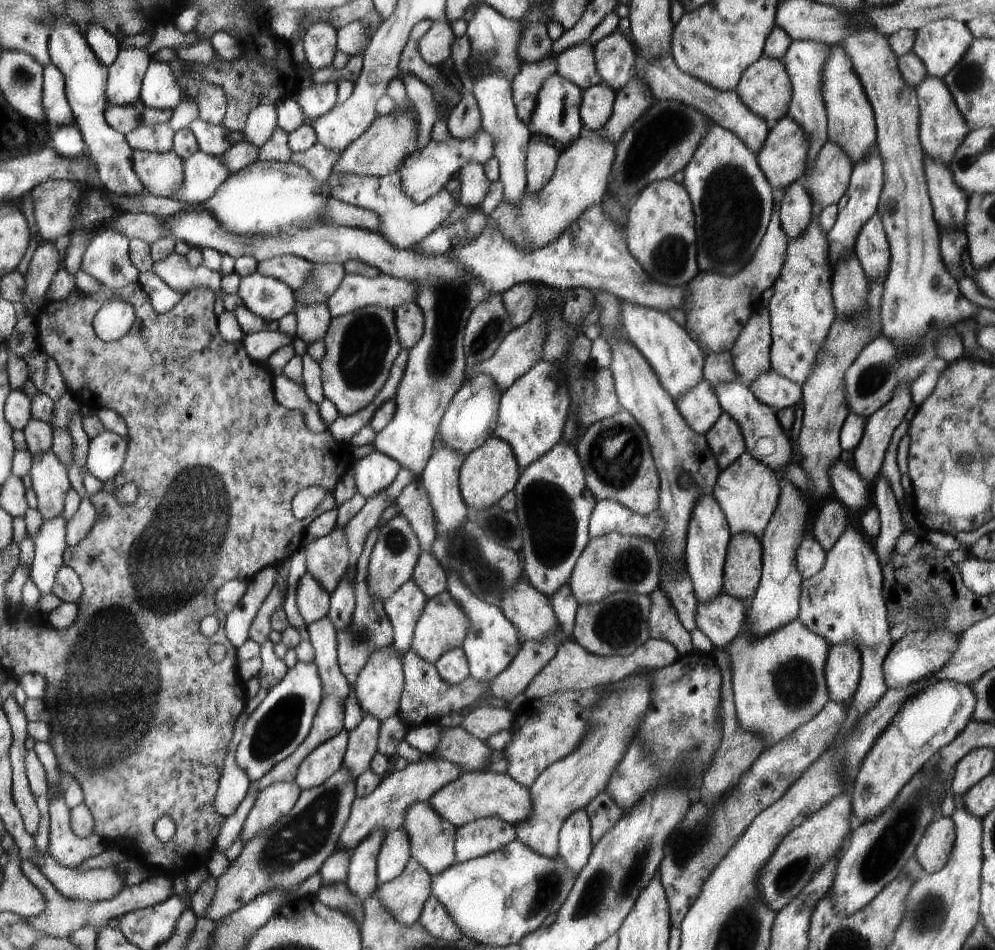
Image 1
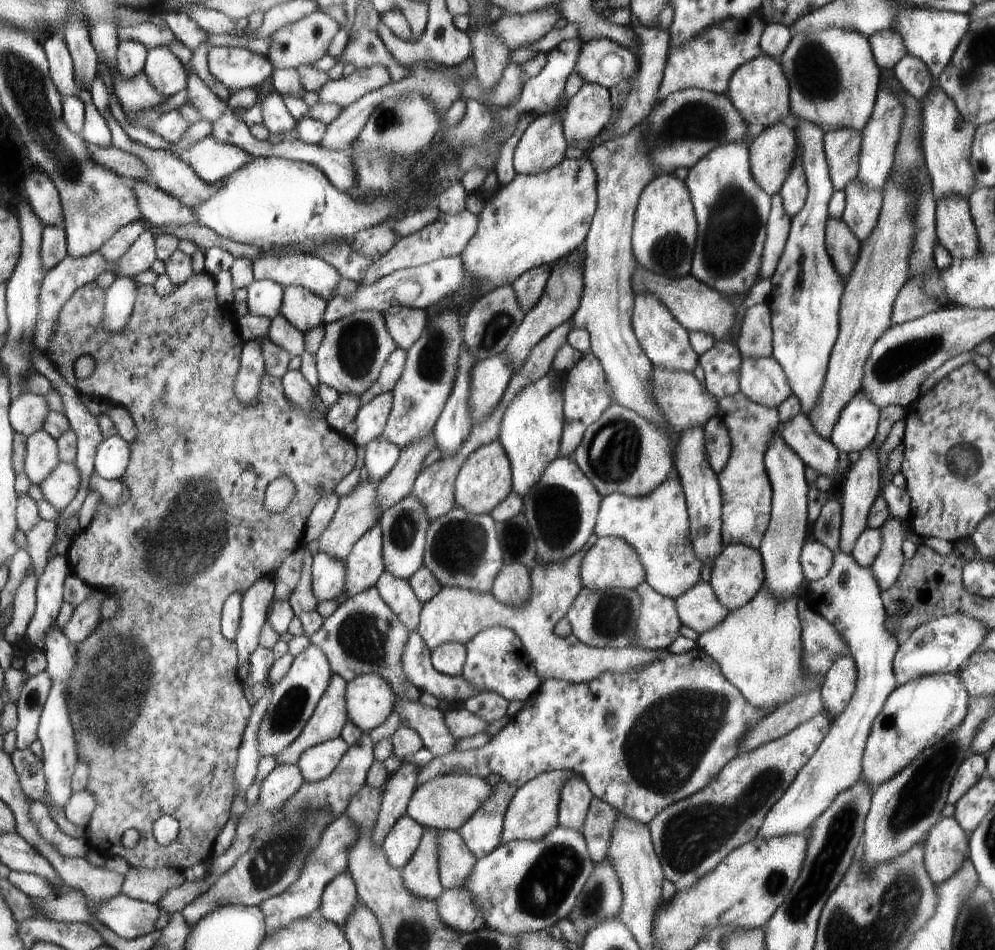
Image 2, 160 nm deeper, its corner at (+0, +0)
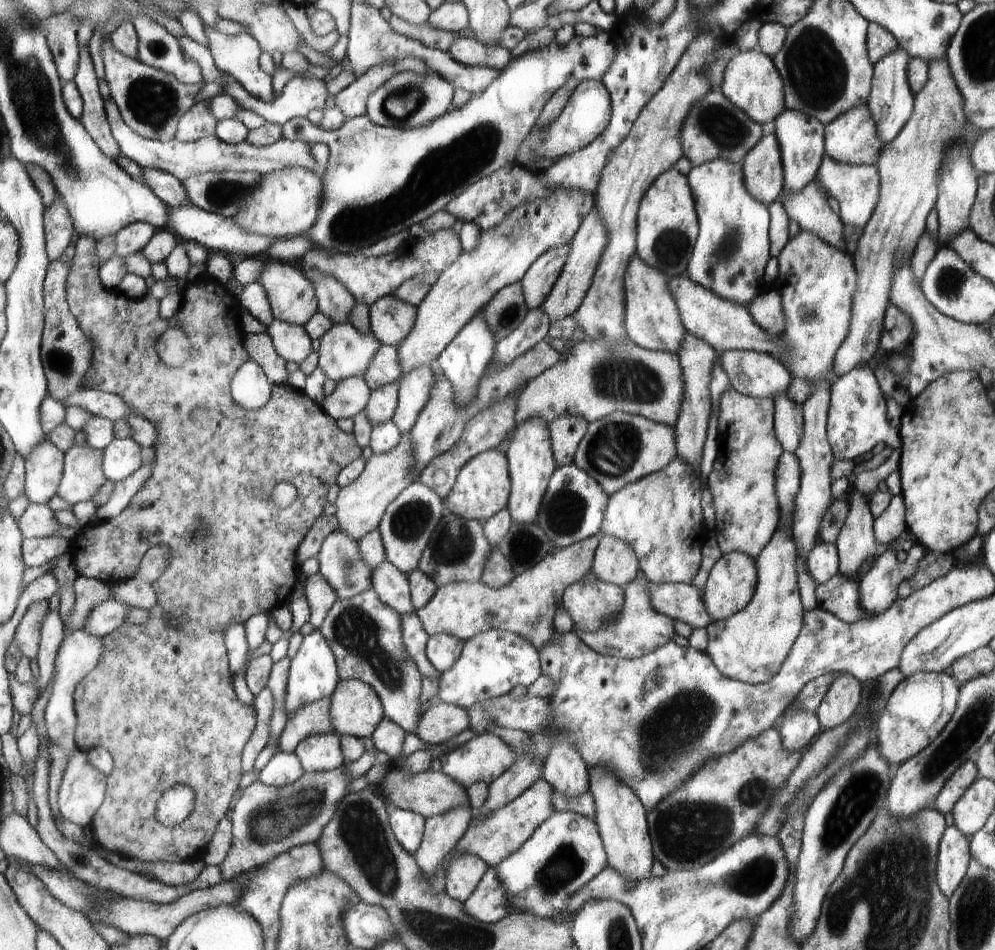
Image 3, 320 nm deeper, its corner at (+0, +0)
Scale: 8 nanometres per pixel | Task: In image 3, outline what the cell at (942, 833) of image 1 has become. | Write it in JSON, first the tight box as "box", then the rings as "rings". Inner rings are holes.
{"box":[939,827,971,898],"rings":[[[948,827],[939,850],[939,885],[948,898],[962,884],[971,859],[970,838],[959,827]]]}

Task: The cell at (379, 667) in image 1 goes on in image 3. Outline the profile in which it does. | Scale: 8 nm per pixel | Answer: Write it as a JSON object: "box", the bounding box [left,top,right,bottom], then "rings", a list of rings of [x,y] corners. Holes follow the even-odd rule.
{"box":[330,679,383,740],"rings":[[[339,679],[330,696],[331,721],[339,736],[366,740],[383,720],[383,703],[376,691],[358,679]]]}

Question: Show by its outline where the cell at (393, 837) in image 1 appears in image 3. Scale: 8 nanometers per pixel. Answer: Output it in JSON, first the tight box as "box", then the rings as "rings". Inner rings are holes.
{"box":[390,808,425,855],"rings":[[[396,808],[390,814],[390,827],[400,844],[414,855],[423,839],[425,818],[416,811]]]}

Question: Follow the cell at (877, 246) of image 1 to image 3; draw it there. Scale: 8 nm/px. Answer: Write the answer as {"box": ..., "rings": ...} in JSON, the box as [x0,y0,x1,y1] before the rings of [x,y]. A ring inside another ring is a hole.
{"box":[815,155,879,227],"rings":[[[824,155],[821,166],[817,170],[815,178],[827,191],[828,196],[838,200],[840,206],[840,218],[844,225],[862,227],[870,220],[879,199],[879,174],[876,165],[851,165],[834,160]]]}

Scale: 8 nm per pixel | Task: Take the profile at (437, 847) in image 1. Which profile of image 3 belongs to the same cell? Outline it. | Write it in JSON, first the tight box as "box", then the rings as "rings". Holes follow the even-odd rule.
{"box":[446,855,489,902],"rings":[[[474,855],[455,857],[447,873],[446,893],[460,902],[467,901],[489,868],[483,859]]]}

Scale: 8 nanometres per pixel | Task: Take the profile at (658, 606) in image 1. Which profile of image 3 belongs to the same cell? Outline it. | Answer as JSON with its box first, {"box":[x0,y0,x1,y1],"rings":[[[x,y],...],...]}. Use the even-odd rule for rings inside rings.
{"box":[573,570,674,659],"rings":[[[639,570],[639,576],[624,587],[626,601],[619,612],[619,617],[616,617],[613,623],[608,623],[595,631],[583,631],[573,627],[574,632],[597,653],[612,655],[619,659],[643,657],[659,646],[665,645],[674,636],[673,619],[652,608],[651,599],[648,598],[647,582],[644,573]]]}

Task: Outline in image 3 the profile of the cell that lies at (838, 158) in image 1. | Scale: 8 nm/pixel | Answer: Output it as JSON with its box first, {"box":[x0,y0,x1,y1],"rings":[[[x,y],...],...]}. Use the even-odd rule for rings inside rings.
{"box":[825,103,883,165],"rings":[[[866,103],[854,105],[825,126],[825,155],[844,164],[875,165],[882,156],[883,140]]]}

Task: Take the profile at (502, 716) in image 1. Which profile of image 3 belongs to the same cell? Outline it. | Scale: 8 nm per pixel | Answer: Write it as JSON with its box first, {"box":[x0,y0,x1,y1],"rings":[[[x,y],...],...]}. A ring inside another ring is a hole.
{"box":[415,698,470,745],"rings":[[[434,698],[426,706],[415,735],[425,745],[442,745],[470,728],[467,710]]]}

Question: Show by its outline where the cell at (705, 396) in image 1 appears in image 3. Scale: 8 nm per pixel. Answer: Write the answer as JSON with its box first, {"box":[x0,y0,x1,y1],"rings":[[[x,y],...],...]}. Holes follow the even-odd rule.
{"box":[515,335,686,428],"rings":[[[585,335],[567,349],[561,361],[528,382],[521,390],[515,404],[515,424],[521,425],[533,419],[540,419],[547,424],[560,417],[580,417],[590,424],[607,414],[624,411],[674,428],[679,418],[680,405],[683,404],[684,389],[686,383],[683,381],[683,367],[678,354],[646,349],[628,337],[625,341],[605,341],[602,335]]]}

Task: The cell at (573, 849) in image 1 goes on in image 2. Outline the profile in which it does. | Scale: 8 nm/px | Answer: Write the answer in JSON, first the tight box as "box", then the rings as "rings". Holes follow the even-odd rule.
{"box":[558,775,592,832],"rings":[[[580,775],[570,778],[564,784],[563,796],[560,798],[558,824],[580,832],[587,821],[592,798],[589,785]]]}

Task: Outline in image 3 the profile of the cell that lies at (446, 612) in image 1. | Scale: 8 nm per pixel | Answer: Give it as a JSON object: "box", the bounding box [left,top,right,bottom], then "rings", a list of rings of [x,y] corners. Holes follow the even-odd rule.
{"box":[415,532,604,650],"rings":[[[598,532],[590,538],[564,548],[555,547],[532,568],[516,575],[507,585],[496,589],[482,581],[462,581],[442,585],[423,609],[415,613],[431,635],[448,633],[470,640],[475,634],[490,629],[506,629],[527,638],[538,650],[551,641],[556,632],[554,616],[562,606],[567,586],[579,581],[593,566],[595,550],[604,534]]]}

